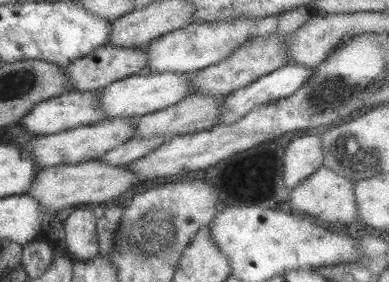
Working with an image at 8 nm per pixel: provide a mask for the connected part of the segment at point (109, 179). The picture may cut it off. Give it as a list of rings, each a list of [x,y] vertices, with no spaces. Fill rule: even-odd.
[[[90,160],[74,165],[39,168],[30,187],[27,187],[27,191],[23,193],[39,202],[42,213],[44,210],[54,213],[54,209],[64,209],[86,203],[105,206],[116,199],[121,199],[120,195],[127,193],[128,189],[139,181],[135,173],[124,166],[106,165],[101,161]]]

